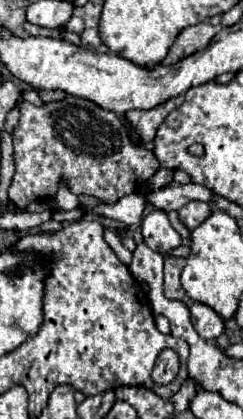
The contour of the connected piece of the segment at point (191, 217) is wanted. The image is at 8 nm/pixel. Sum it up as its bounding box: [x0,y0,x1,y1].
[178,200,212,230]

